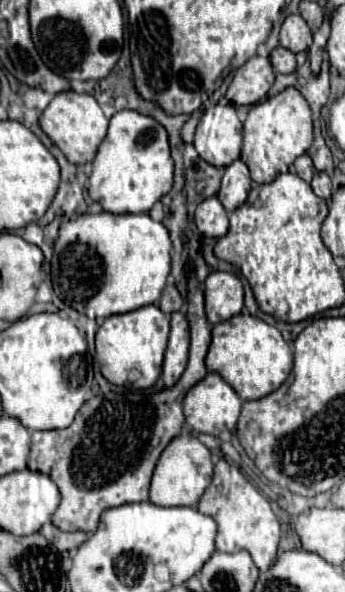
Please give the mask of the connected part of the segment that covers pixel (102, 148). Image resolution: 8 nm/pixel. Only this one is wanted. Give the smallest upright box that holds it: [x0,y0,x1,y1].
[89,109,173,213]

